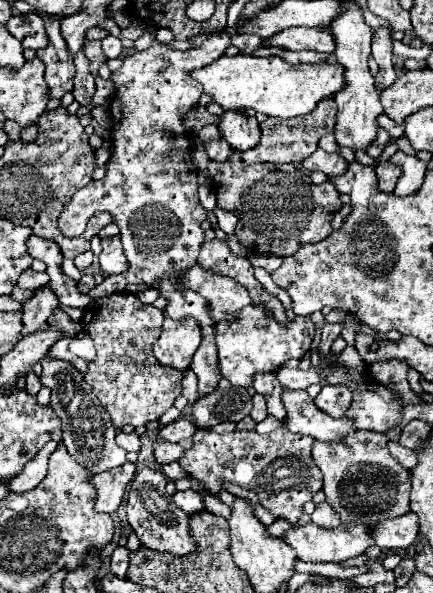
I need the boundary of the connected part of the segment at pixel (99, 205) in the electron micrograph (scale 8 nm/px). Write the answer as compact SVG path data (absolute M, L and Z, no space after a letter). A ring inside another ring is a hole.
M226 32L224 36L212 36L212 40L206 40L200 48L182 52L154 42L148 50L124 58L120 70L112 72L116 86L116 96L110 102L114 140L106 176L80 188L58 218L62 234L70 238L82 234L88 218L96 212L110 212L114 222L120 226L120 238L130 268L122 274L108 275L88 293L91 299L123 292L127 284L144 282L158 288L158 292L168 298L166 312L172 320L182 320L186 316L196 318L202 328L204 344L196 350L190 370L198 376L200 396L216 388L220 372L214 344L216 322L208 314L206 300L198 292L180 288L174 282L174 276L180 270L196 264L200 244L204 242L204 230L200 224L206 218L206 210L198 199L196 168L192 164L192 134L182 126L180 118L198 104L202 94L200 84L196 84L188 72L204 68L204 64L222 56L228 46L230 34ZM156 278L162 282L156 282Z

